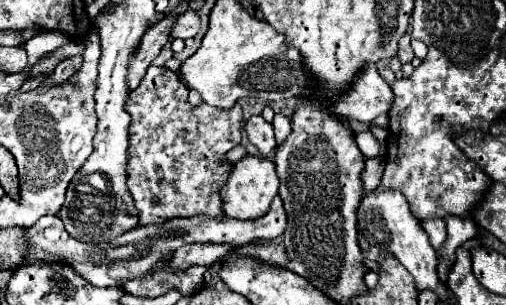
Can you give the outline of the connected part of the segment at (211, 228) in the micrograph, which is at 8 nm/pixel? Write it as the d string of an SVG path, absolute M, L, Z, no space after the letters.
M280 195L272 199L270 211L256 219L256 221L232 221L230 217L224 217L220 221L204 215L196 215L190 219L178 219L170 221L166 225L154 225L154 227L134 227L126 235L120 235L112 241L104 243L86 243L80 239L74 239L64 229L58 215L46 215L40 217L36 225L24 231L24 239L28 243L24 261L20 265L32 265L32 263L64 263L74 269L76 275L80 275L86 283L94 287L120 287L124 281L130 281L130 277L144 277L152 267L160 269L164 263L174 255L174 251L186 243L236 243L246 245L254 239L266 239L276 241L284 235L286 229L286 211L282 205Z

